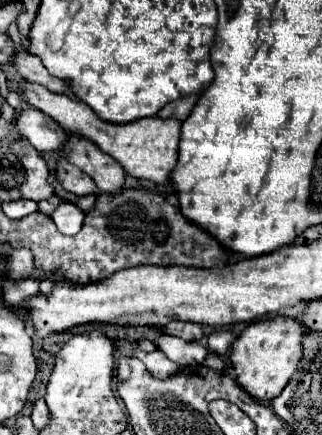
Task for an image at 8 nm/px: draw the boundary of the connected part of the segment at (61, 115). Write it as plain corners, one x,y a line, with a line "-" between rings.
18,84
22,90
22,96
28,104
48,114
52,120
56,120
68,134
78,134
84,138
90,138
98,148
102,148
106,154
110,154
114,160
118,160
124,170
134,178
146,178
160,186
168,186
170,174
178,162
178,144
180,144
180,124
172,118
160,120
160,118
140,118
128,124
112,124
96,116
96,112
86,106
80,100
74,100
66,94
54,94
38,84

